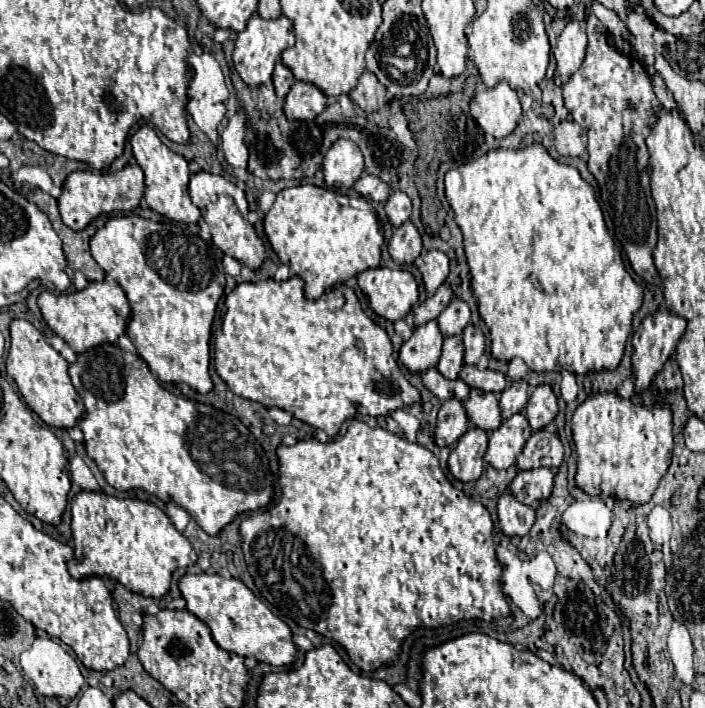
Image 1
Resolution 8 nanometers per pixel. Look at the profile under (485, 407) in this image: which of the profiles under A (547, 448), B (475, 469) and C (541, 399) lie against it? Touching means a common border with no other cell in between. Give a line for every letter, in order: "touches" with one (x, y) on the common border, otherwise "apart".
A: apart
B: touches (479, 428)
C: apart

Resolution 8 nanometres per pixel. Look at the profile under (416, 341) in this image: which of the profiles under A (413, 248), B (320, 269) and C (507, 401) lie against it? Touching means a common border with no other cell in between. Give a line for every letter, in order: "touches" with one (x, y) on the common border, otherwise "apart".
A: apart
B: apart
C: apart

